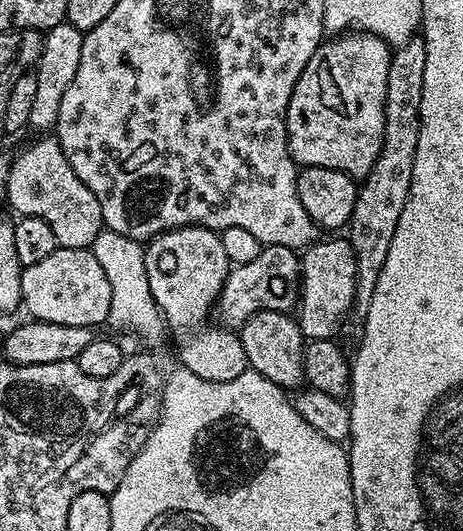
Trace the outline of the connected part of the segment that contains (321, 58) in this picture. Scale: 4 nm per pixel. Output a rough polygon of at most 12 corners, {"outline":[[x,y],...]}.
{"outline":[[378,35],[319,44],[285,110],[301,167],[369,174],[390,56]]}

